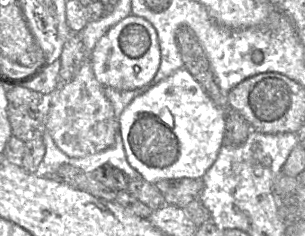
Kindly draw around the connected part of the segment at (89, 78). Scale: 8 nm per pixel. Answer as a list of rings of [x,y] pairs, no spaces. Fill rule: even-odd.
[[[90,56],[84,60],[71,81],[60,84],[50,94],[45,129],[57,147],[68,157],[86,157],[106,150],[114,144],[116,134],[119,132],[119,123],[104,88],[93,73]]]

